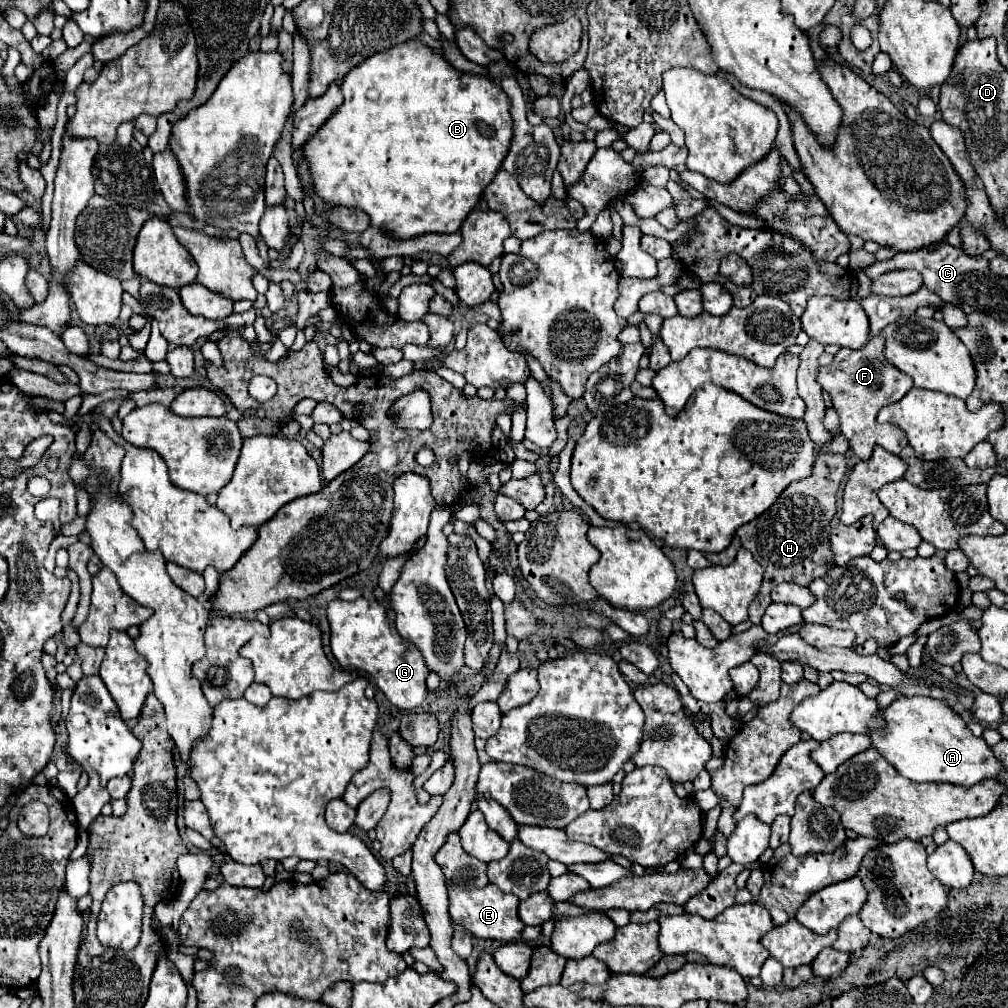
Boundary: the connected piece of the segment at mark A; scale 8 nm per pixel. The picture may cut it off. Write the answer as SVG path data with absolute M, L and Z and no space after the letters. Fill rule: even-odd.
M899 697L881 713L887 729L871 735L873 747L911 781L971 787L983 779L995 779L1003 769L989 745L981 737L975 737L965 721L949 705L945 705L945 701L929 697Z

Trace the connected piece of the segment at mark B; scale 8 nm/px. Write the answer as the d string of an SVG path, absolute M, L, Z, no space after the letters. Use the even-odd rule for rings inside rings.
M409 41L409 43L401 43L397 47L391 47L387 51L381 51L377 55L371 55L357 69L349 71L349 75L345 75L345 79L341 83L341 93L343 93L341 107L319 127L317 135L313 135L313 139L307 139L307 143L303 145L303 155L307 161L309 173L313 177L313 181L311 181L313 191L329 205L333 203L333 205L345 205L351 209L365 211L371 219L371 227L381 229L383 233L387 233L393 239L411 239L411 237L419 237L425 233L455 233L455 231L459 231L465 217L477 205L483 189L493 181L493 177L511 145L511 137L513 137L511 113L509 113L511 105L509 105L509 99L503 93L503 89L499 89L487 77L457 71L437 51L423 45L421 41Z

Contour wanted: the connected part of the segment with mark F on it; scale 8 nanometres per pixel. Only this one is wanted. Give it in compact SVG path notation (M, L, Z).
M877 335L865 347L861 347L857 351L839 349L833 363L827 367L821 367L817 373L821 387L833 399L833 407L841 419L841 431L843 431L845 439L849 441L849 447L861 461L871 457L875 445L881 445L885 451L889 451L893 455L899 455L901 449L907 445L903 431L897 431L893 425L877 425L875 423L875 417L881 407L899 401L913 387L909 375L905 375L903 371L897 371L885 359L883 351L885 351L885 339L881 339L881 335Z

